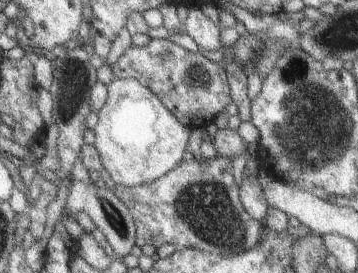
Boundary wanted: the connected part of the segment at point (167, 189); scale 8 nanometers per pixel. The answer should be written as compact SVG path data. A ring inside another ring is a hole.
M186 157L174 168L138 186L115 185L112 194L127 206L135 225L135 245L159 247L170 244L175 250L193 248L220 256L234 256L252 248L262 238L262 220L250 218L239 201L232 174L232 158Z

